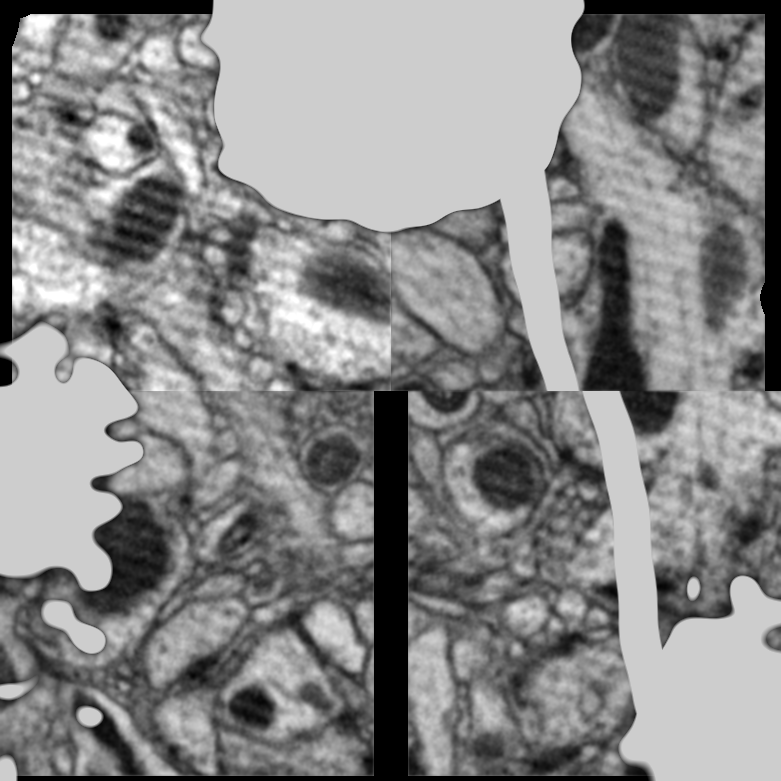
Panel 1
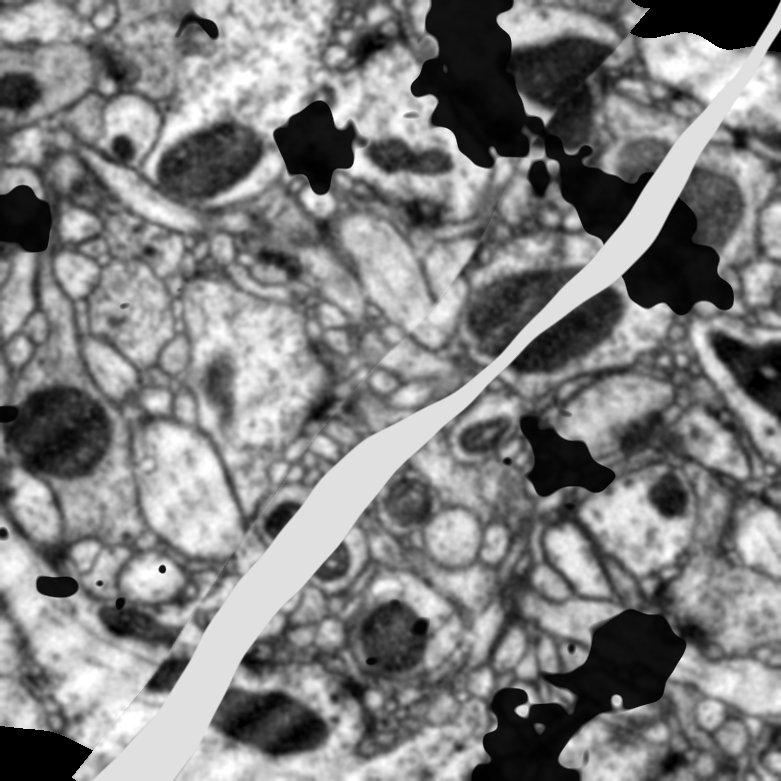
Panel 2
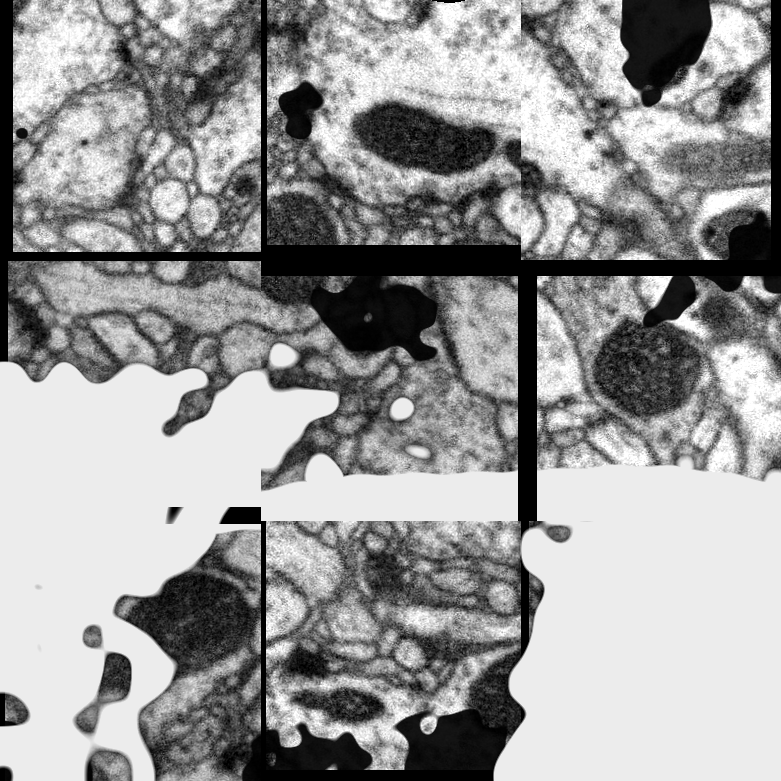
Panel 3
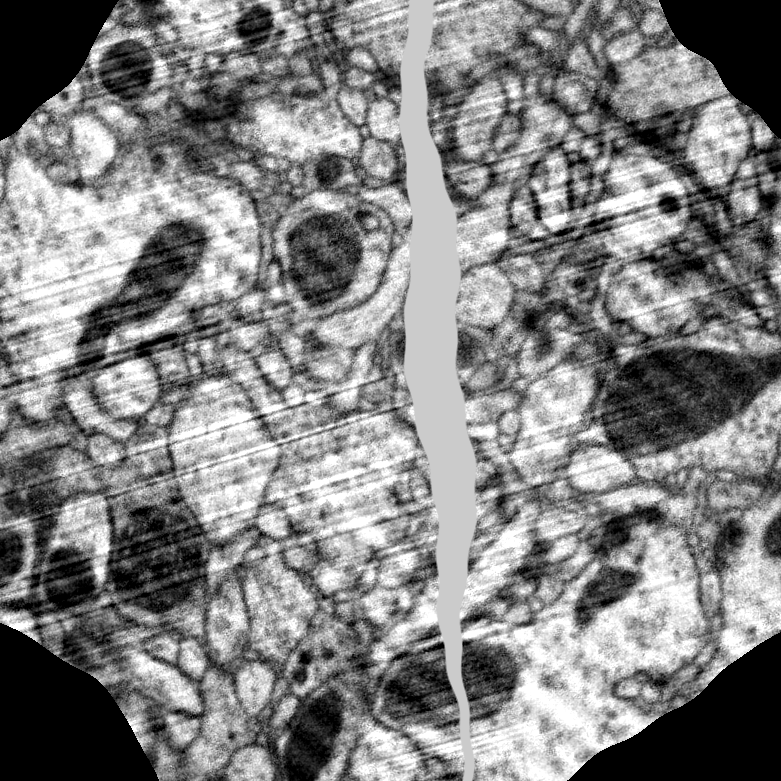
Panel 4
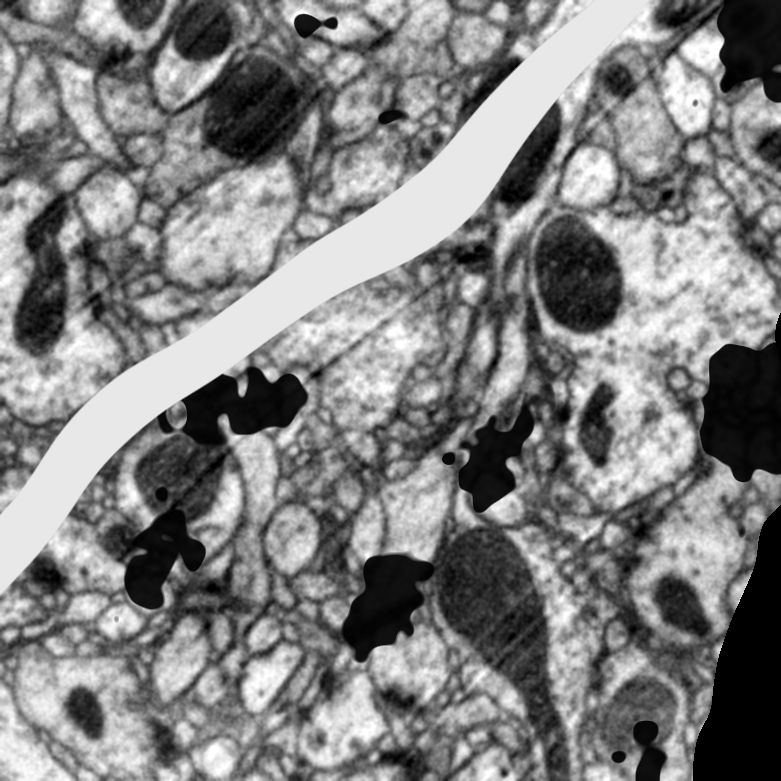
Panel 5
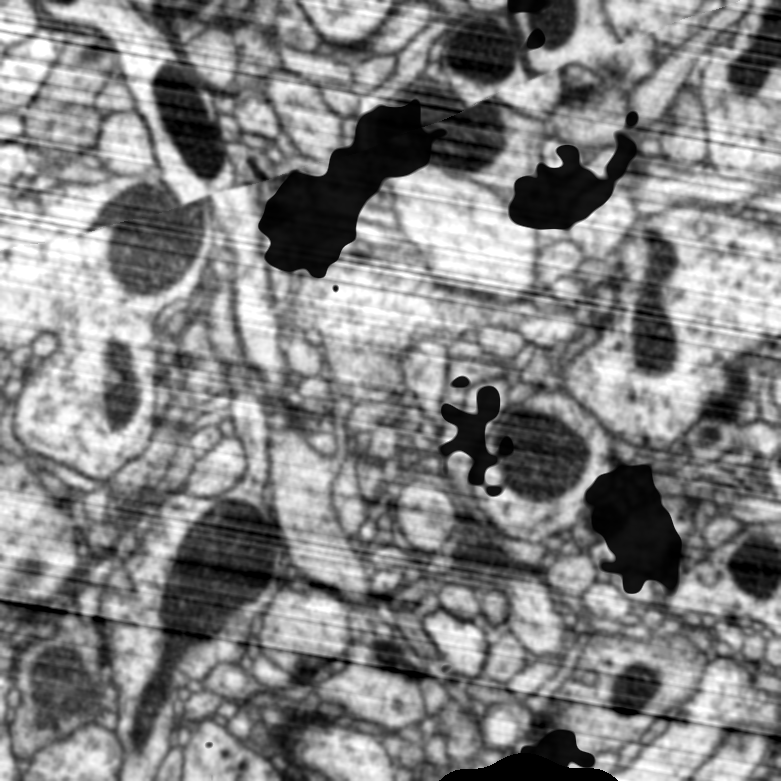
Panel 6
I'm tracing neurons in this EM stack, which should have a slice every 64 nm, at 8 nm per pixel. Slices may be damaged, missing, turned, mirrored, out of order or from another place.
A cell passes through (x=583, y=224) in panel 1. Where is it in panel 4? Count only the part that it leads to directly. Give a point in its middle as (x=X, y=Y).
(x=81, y=402)

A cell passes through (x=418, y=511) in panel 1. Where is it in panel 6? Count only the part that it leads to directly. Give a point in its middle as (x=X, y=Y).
(x=427, y=516)

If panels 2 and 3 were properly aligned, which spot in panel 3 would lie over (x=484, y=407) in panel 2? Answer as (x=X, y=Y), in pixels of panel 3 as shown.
(x=225, y=540)

